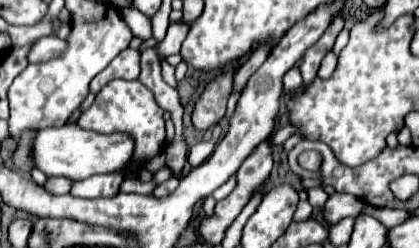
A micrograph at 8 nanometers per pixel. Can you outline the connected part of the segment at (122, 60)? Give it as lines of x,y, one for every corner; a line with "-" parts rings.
126,48
122,50
110,64
108,68
104,68
100,74
94,76
92,80
92,90
98,92
102,90
110,80
114,78
122,78
122,80
136,80
140,74
140,52

